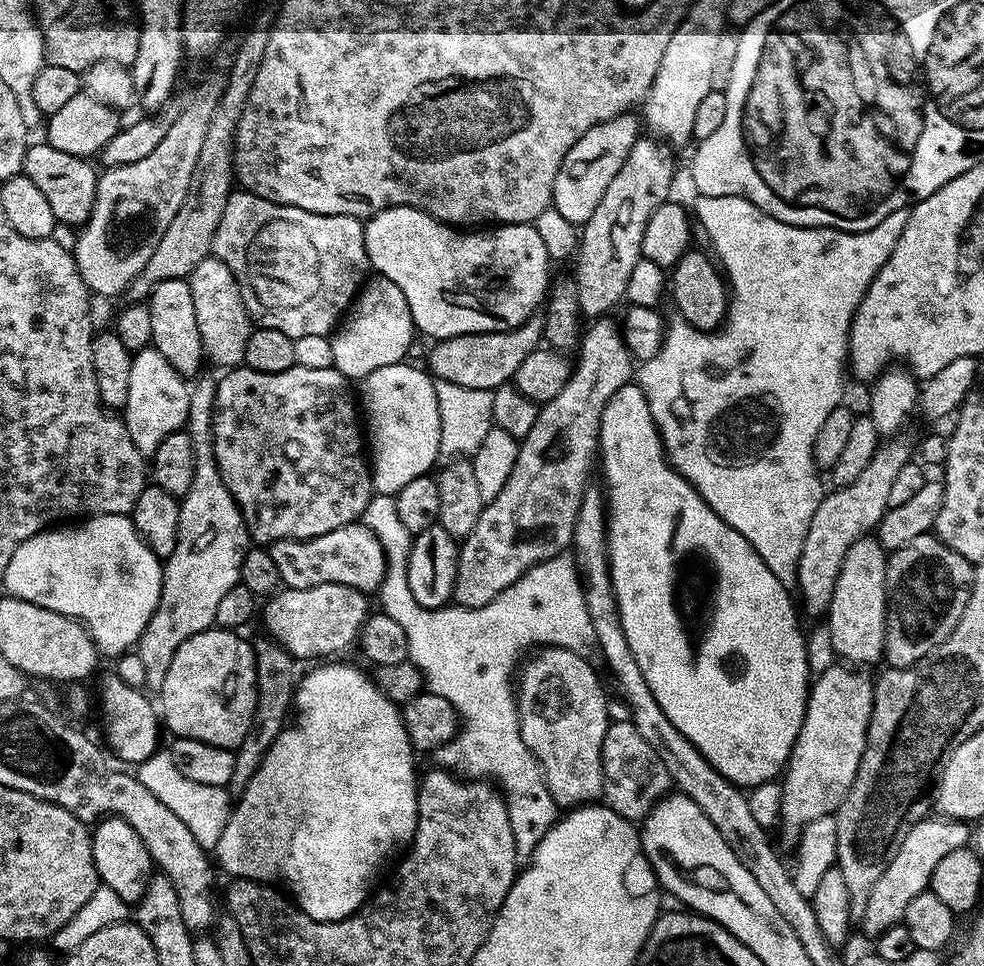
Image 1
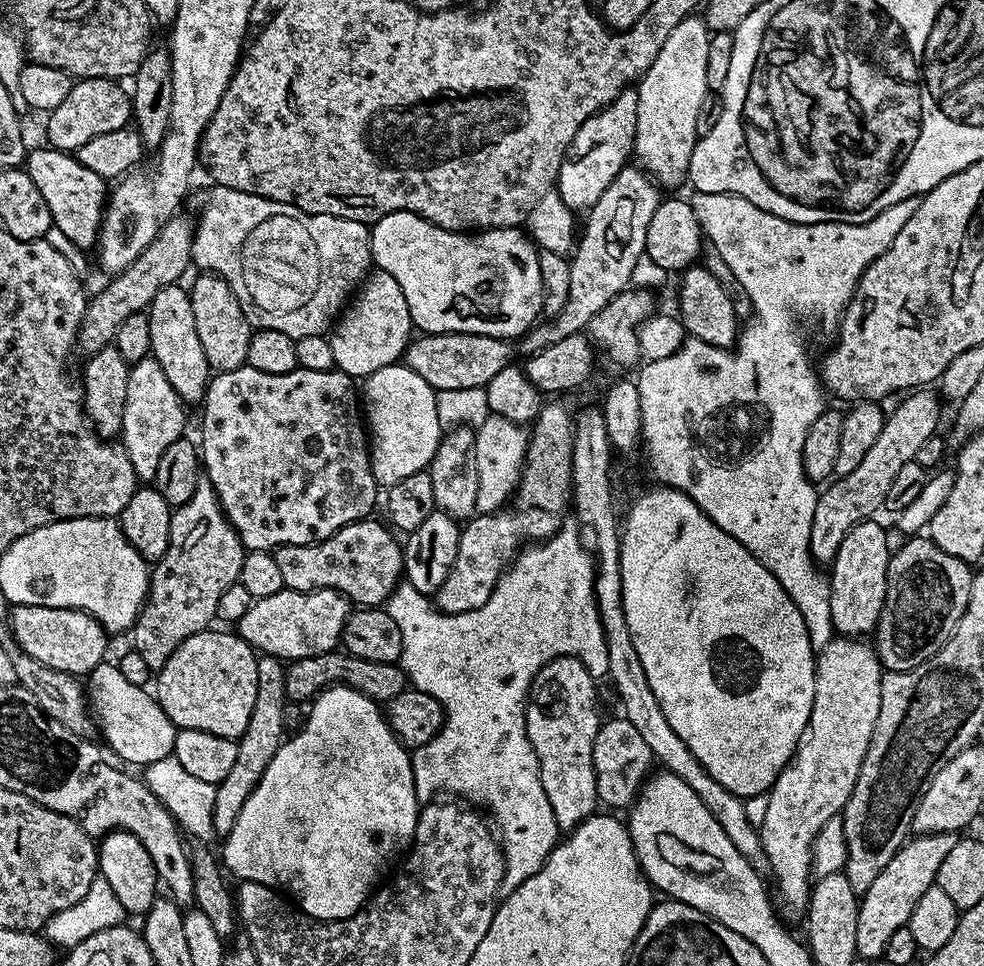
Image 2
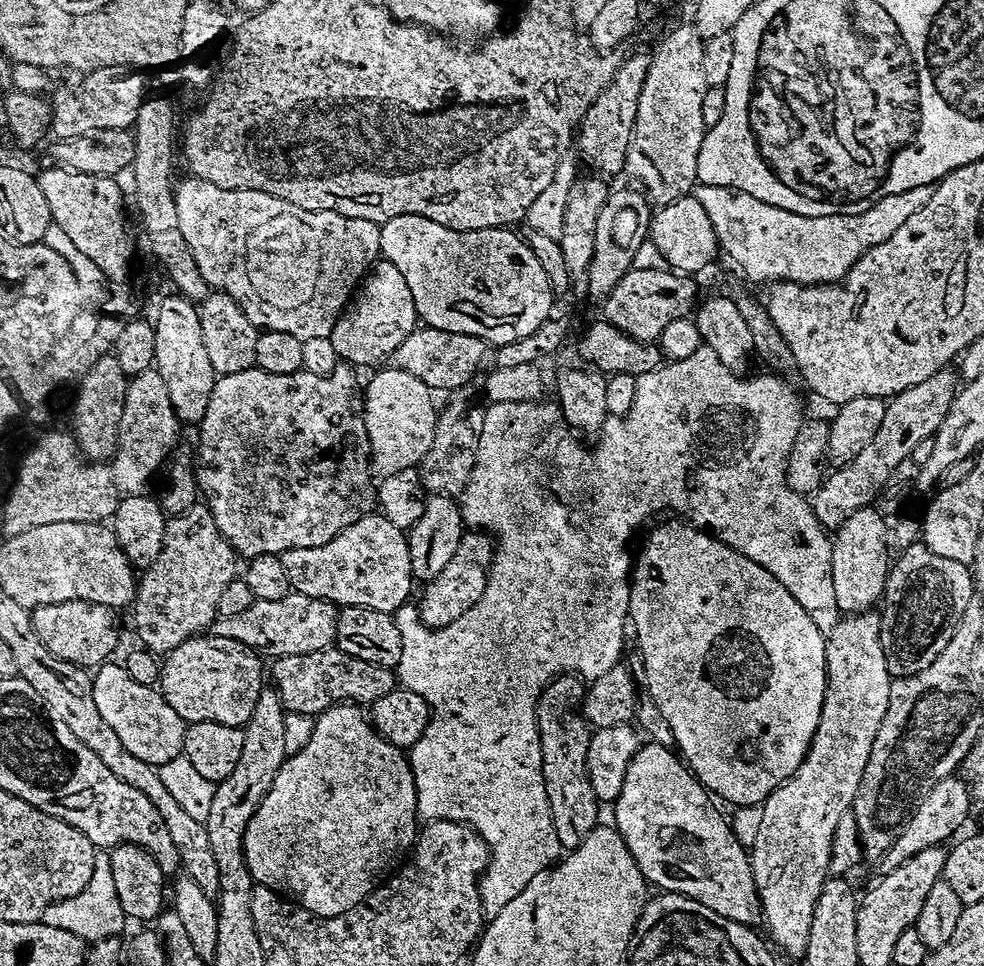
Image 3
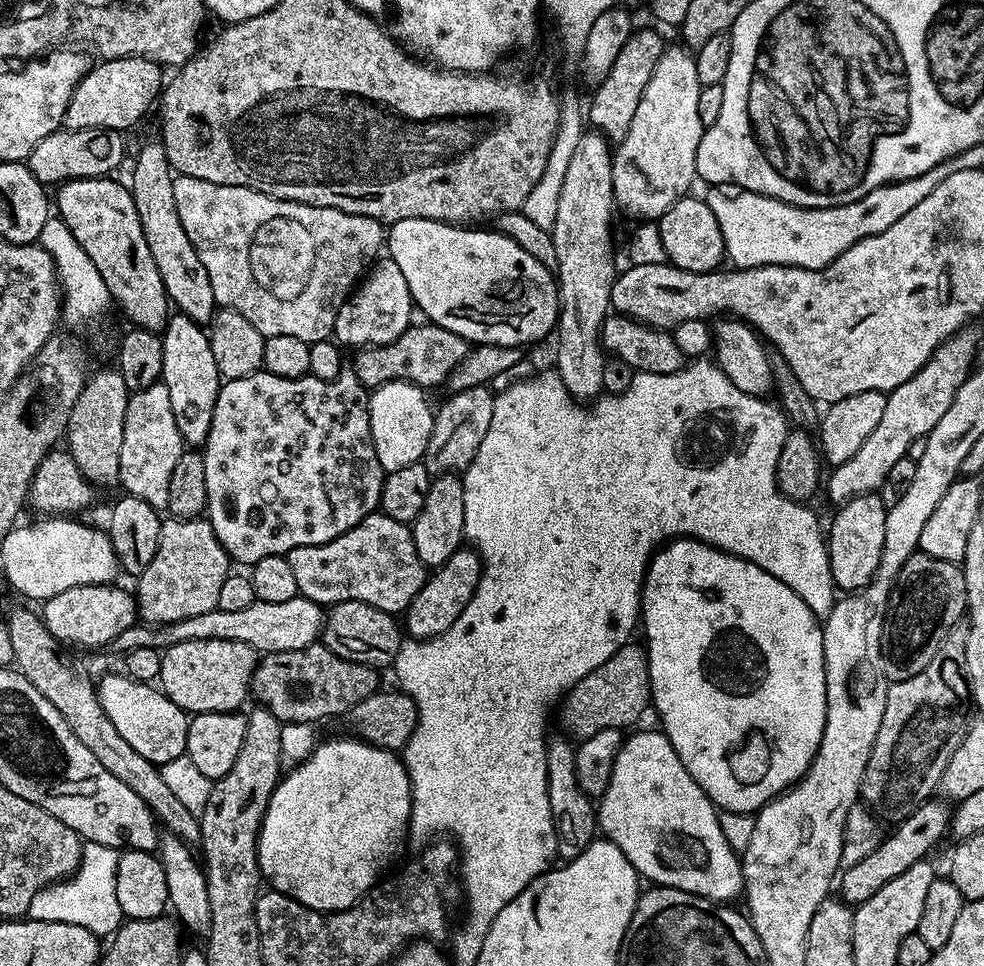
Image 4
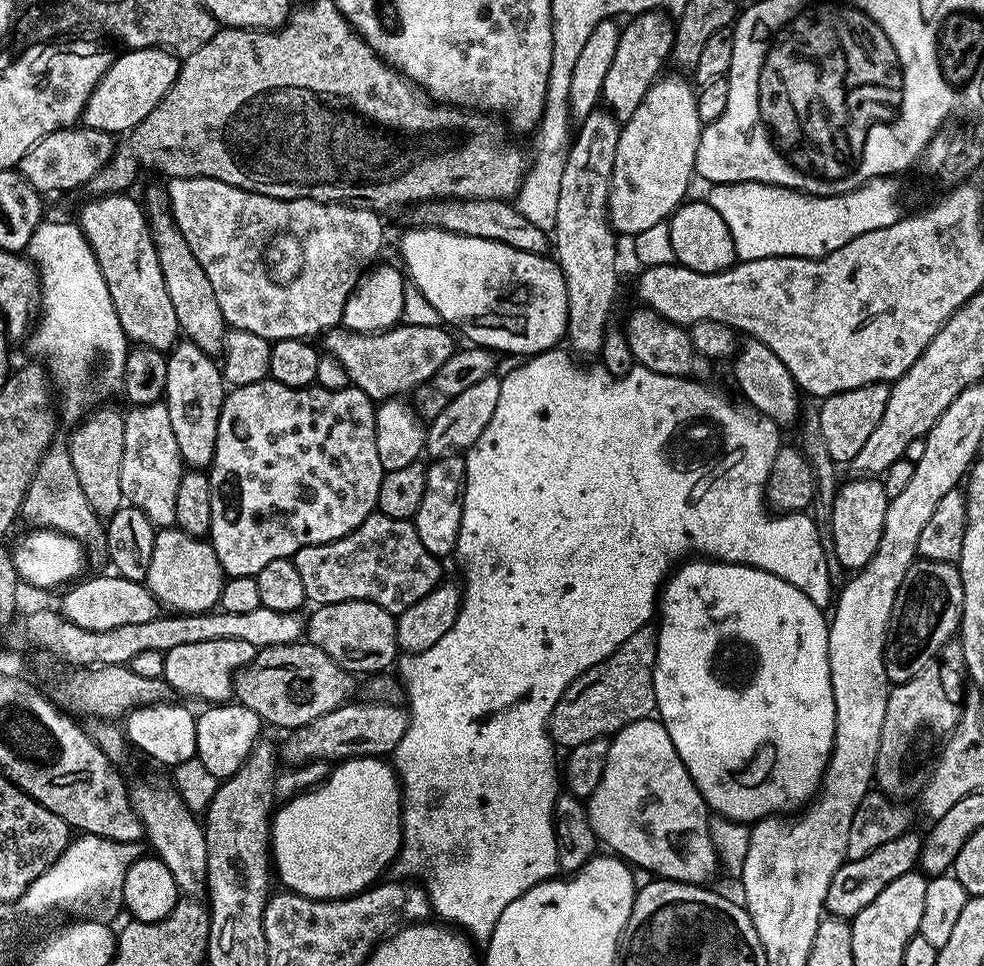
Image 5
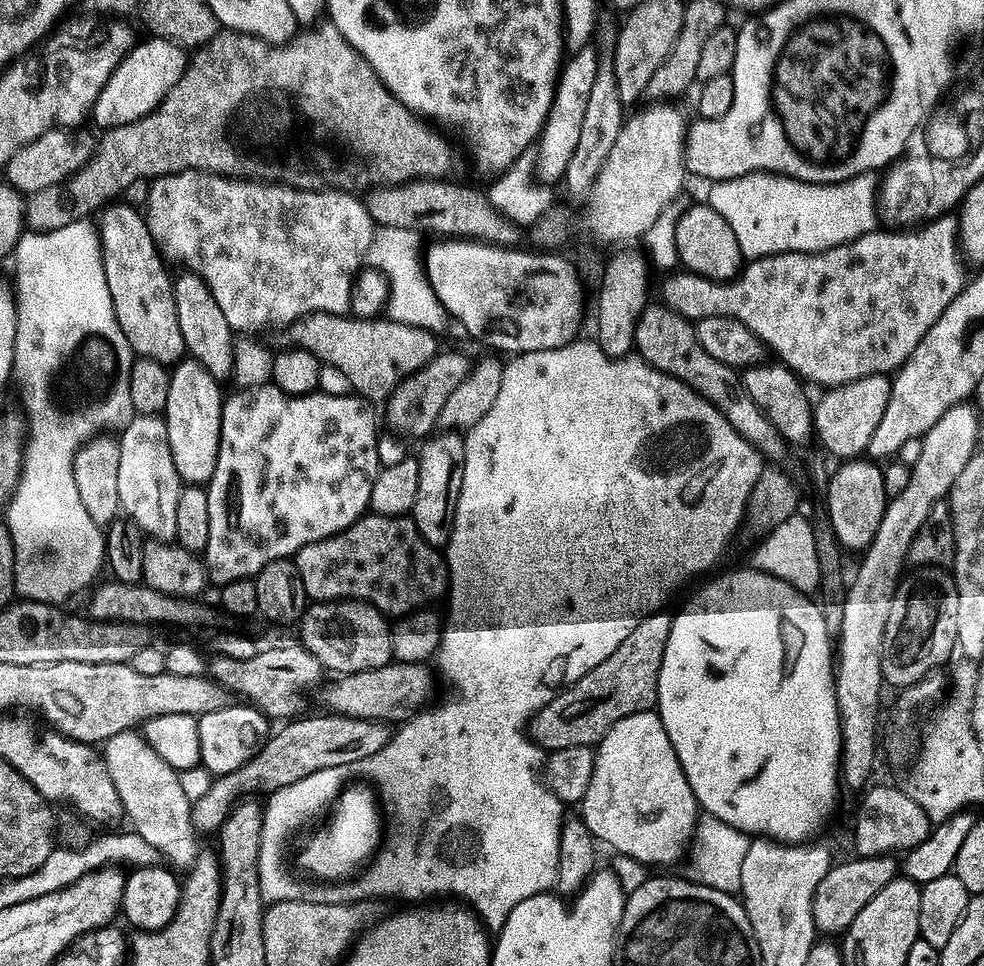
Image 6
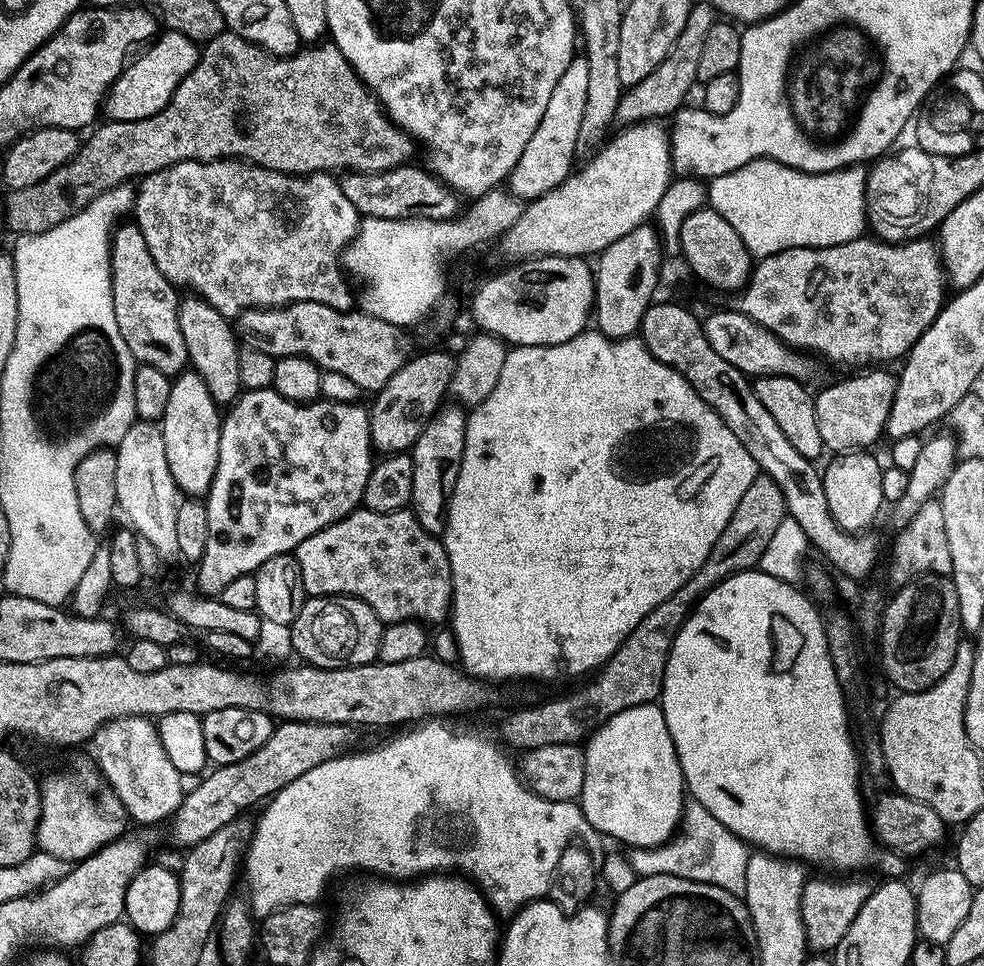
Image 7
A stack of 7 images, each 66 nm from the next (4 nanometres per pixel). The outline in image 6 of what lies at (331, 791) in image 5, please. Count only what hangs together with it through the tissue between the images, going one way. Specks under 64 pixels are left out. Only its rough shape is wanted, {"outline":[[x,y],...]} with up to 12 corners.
{"outline":[[349,783],[296,864],[320,882],[355,877],[381,847],[381,801]]}

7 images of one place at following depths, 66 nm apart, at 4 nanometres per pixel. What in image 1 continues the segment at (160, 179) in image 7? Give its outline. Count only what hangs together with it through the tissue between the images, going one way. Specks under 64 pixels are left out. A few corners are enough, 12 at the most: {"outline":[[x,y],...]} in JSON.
{"outline":[[233,191],[212,239],[261,328],[328,336],[364,224]]}

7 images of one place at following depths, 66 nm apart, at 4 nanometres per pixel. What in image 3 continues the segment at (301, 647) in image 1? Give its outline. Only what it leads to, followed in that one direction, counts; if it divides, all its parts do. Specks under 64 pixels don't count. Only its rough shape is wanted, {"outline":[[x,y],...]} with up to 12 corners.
{"outline":[[301,592],[217,615],[268,658],[333,647],[337,605]]}

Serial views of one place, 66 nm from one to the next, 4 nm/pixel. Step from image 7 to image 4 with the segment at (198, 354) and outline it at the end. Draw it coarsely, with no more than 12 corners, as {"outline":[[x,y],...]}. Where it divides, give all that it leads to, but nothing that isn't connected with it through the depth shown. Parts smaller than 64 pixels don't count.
{"outline":[[160,139],[141,146],[130,187],[146,246],[179,315],[207,325],[214,286],[174,202]]}

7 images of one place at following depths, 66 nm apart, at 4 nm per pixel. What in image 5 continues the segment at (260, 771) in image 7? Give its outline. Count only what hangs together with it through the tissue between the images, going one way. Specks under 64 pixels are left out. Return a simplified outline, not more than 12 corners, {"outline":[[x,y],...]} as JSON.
{"outline":[[349,702],[295,729],[294,761],[387,757],[408,729],[400,702]]}

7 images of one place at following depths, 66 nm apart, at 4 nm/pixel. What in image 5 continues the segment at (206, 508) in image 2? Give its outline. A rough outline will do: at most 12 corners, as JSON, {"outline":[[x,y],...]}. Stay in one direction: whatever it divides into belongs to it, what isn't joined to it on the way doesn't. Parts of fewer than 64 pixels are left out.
{"outline":[[157,531],[146,583],[172,614],[211,612],[225,579],[211,543]]}

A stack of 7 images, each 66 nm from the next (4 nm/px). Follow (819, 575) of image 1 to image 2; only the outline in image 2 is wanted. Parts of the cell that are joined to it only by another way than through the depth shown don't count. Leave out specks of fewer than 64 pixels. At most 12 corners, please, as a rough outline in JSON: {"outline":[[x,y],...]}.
{"outline":[[912,390],[850,474],[817,495],[810,550],[831,565],[937,435],[941,397]]}

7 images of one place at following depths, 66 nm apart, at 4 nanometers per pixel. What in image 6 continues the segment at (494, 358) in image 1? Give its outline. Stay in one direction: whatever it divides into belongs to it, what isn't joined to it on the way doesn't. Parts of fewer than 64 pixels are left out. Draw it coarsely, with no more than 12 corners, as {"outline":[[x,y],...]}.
{"outline":[[309,312],[291,347],[384,402],[436,356],[430,328]]}

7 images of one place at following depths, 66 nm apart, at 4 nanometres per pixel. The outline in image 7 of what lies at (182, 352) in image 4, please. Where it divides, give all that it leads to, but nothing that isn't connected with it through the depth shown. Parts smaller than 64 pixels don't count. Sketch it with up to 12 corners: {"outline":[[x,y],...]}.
{"outline":[[197,372],[173,379],[162,427],[185,497],[214,482],[221,409]]}

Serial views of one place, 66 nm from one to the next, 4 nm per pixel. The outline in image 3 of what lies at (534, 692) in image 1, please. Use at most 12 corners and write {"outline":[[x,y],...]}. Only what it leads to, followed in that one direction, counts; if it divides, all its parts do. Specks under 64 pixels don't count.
{"outline":[[575,674],[536,703],[542,778],[564,850],[586,842],[602,805],[586,774],[592,732]]}

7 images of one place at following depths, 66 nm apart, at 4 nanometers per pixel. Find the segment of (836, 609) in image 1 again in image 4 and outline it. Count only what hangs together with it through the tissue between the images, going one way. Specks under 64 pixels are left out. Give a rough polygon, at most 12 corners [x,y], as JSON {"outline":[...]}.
{"outline":[[847,500],[826,532],[841,593],[870,583],[882,558],[888,507]]}

